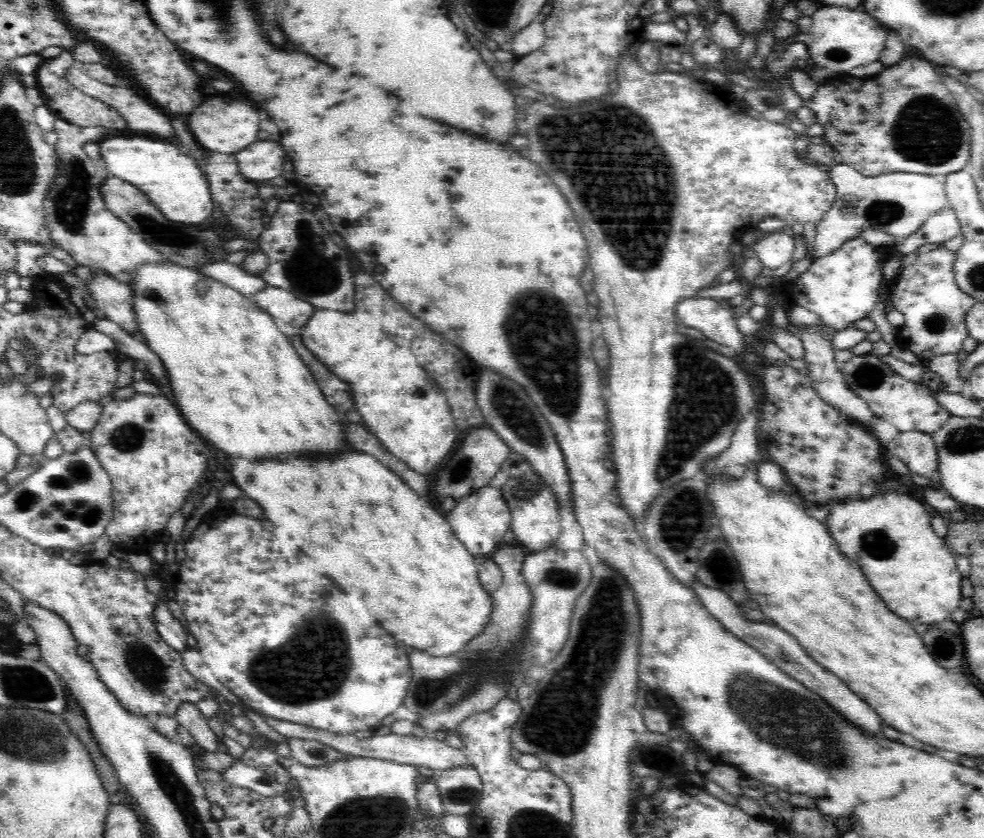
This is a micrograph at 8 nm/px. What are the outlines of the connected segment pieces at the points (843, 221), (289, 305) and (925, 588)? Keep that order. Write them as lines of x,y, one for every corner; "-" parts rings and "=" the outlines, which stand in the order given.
844,163
834,165
828,173
836,187
836,200
830,210
824,214
822,221
816,225
816,237
814,238
813,250
811,251
813,261
839,250
850,239
861,237
862,231
869,228
881,230
897,239
907,238
915,234
925,224
925,221
930,218
930,215
949,206
943,183
945,175
891,171
876,176
864,176
852,165
=
269,285
264,290
249,295
247,299
258,309
270,314
276,321
276,326
290,340
292,340
292,334
299,334
304,324
317,311
317,308
309,302
297,298
282,288
=
888,491
887,493
875,494
872,497
863,498
863,500
850,500
848,502
834,503
830,506
832,506
832,510
827,511
828,515
825,524
831,537
848,558
856,560
856,564
862,568
864,574
866,574
866,578
868,578
868,582
872,584
872,588
880,595
880,598
890,610
896,610
896,614
900,614
902,618
908,618
910,621
917,620
920,624
924,623
929,626
935,626
940,622
944,622
944,620
949,620
950,614
958,608
960,600
963,599
962,591
960,590
960,581
963,577
958,569
956,569
953,557
954,552
947,546
946,540
937,535
932,528
932,511
929,511
929,508
925,504
918,502
916,498
904,494
902,491

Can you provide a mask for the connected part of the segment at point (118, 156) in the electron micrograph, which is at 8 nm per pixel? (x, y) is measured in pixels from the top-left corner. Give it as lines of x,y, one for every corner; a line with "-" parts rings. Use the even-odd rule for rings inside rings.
112,136
99,140
98,145
108,174
137,186
169,221
198,224
210,218
214,201
208,177
180,146
140,136

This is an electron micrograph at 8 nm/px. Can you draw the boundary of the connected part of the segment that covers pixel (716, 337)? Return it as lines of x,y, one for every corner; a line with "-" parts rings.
688,298
676,304
676,316
704,336
726,348
734,354
745,352
744,335
736,327
736,315
732,308
724,308
716,299

